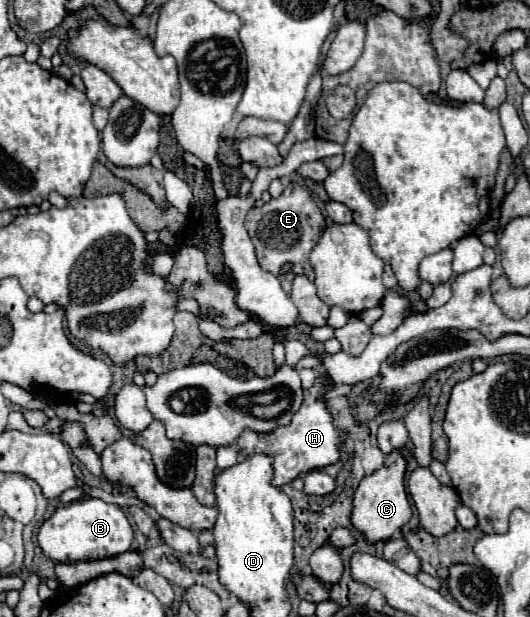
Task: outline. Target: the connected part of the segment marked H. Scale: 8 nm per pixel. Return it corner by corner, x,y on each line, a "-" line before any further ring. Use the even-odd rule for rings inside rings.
320,377
308,391
304,391
304,403
300,407
298,413
294,413
292,423
286,427
278,427
274,433
266,433
266,435
258,435
254,431
244,431
236,445
238,445
238,455
240,457
248,457
248,455
256,455
256,453
264,453
264,455
272,455
274,463
274,477
272,477
272,485
274,487
282,487
286,483
292,483
292,479
296,479
300,473
304,471
314,471
326,465
332,465
338,461
340,457
340,445
344,443
344,437
338,435
338,429
332,423
332,415
326,409
324,401
318,401
318,395
322,395
326,391
326,383

